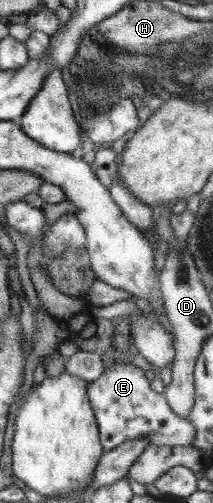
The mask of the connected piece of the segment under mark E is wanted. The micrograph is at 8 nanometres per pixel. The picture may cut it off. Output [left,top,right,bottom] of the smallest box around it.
[87,362,197,452]

